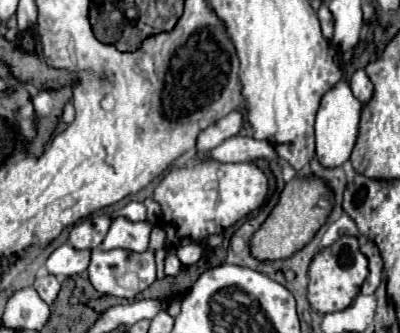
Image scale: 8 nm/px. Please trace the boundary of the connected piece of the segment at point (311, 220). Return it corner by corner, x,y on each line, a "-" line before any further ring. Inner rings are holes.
309,176
305,180
293,178
291,182
287,182
283,192
279,194
279,202
275,204
275,208
271,210
267,220
261,224
261,228
253,234
251,254
257,260
267,262
267,260
283,260
283,258
289,258
295,252
299,252
317,234
317,230
325,224
325,220
329,216
329,208
317,206
319,198
327,192
329,192
327,184
315,176

